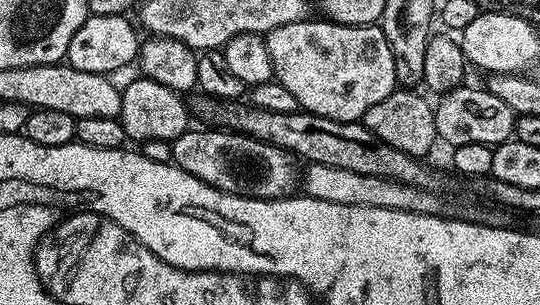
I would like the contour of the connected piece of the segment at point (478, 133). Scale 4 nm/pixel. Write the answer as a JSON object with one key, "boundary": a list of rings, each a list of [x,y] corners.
{"boundary":[[[469,86],[455,87],[444,92],[438,98],[441,100],[436,100],[433,112],[435,113],[438,140],[442,144],[449,143],[450,148],[455,148],[459,145],[475,145],[476,143],[493,147],[514,138],[515,116],[511,105],[499,101],[499,97],[495,97],[495,93],[486,91],[480,86],[477,86],[478,88]]]}

